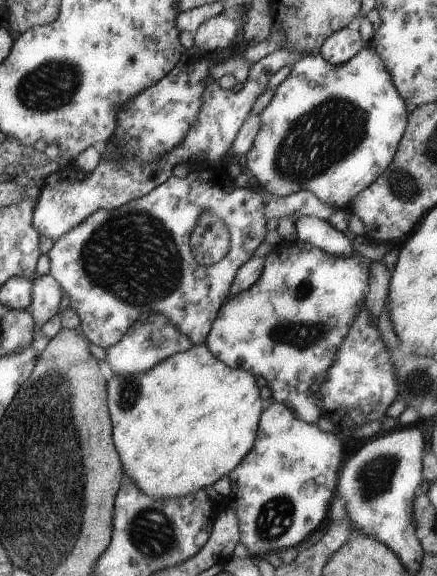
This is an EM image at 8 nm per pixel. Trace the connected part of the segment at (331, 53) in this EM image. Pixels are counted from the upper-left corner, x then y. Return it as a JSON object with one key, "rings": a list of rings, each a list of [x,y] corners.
{"rings":[[[354,19],[343,29],[340,29],[333,36],[323,42],[321,55],[328,62],[335,65],[345,64],[363,48],[367,47],[368,43],[361,38],[359,34],[359,26],[362,19]]]}

